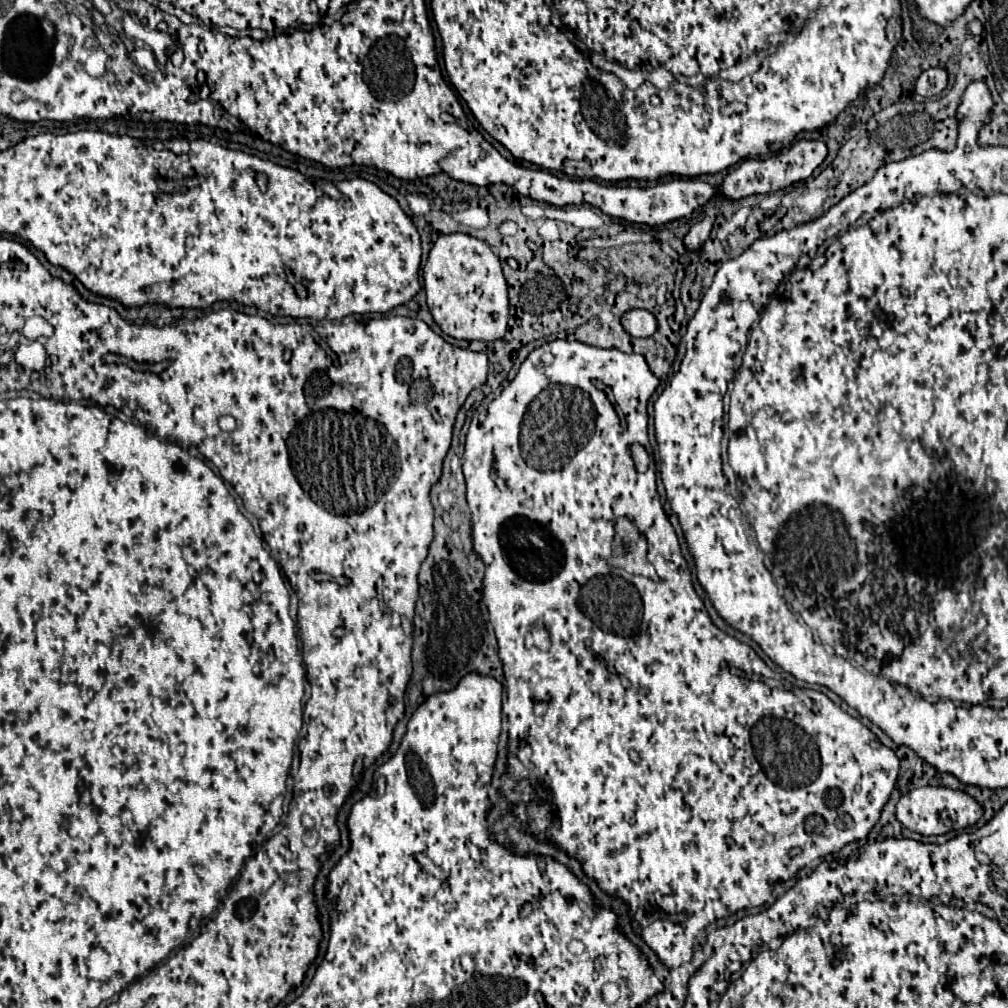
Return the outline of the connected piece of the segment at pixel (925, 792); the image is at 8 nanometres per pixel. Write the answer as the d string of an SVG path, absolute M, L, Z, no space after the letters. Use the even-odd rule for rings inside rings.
M925 786L925 788L917 788L917 790L903 794L897 802L895 816L911 832L917 832L921 836L941 836L941 834L947 834L951 830L961 830L961 828L973 826L983 816L983 810L965 792L957 792L951 788L943 788L943 786L941 788ZM909 804L911 804L911 810L909 810ZM921 804L931 804L931 810L923 810ZM959 816L961 816L961 820L959 820Z

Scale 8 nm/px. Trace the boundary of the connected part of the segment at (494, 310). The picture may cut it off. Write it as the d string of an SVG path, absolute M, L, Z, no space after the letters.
M469 234L439 236L423 268L427 306L439 328L457 340L501 340L507 332L509 298L501 262L487 242Z

